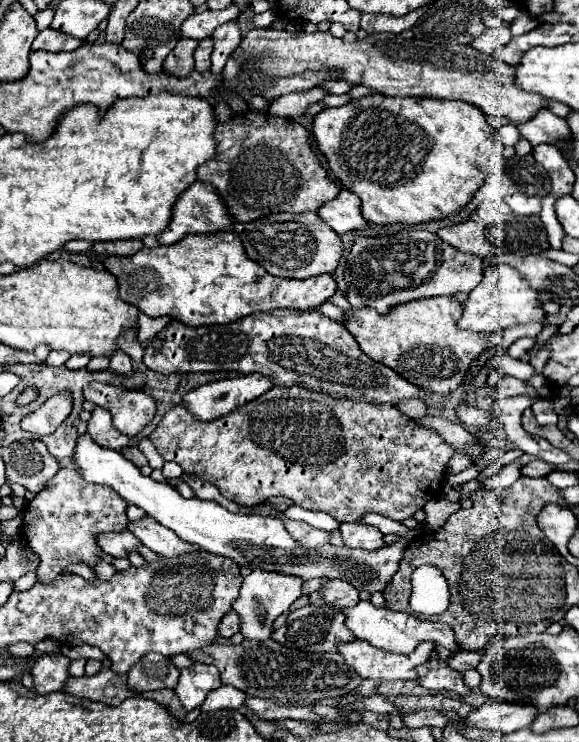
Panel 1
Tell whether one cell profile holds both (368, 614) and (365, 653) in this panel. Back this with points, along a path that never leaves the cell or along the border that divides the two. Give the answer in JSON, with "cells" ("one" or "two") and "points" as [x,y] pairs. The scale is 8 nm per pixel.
{"cells":"two","points":[[357,639],[367,640],[372,646],[394,654],[411,654],[424,642],[433,642],[435,645]]}

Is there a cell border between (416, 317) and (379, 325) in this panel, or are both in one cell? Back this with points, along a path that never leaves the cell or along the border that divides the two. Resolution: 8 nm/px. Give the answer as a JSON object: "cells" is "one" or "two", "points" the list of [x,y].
{"cells":"one","points":[[398,322]]}

